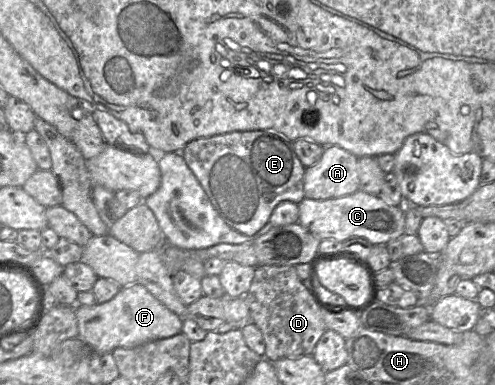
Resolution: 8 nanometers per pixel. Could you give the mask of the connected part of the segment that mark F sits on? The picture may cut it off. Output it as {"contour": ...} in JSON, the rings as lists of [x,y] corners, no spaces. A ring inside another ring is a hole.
{"contour":[[[141,283],[122,287],[109,301],[91,306],[75,305],[79,338],[98,354],[115,348],[134,348],[147,342],[172,337],[182,332],[183,318],[172,312]]]}

